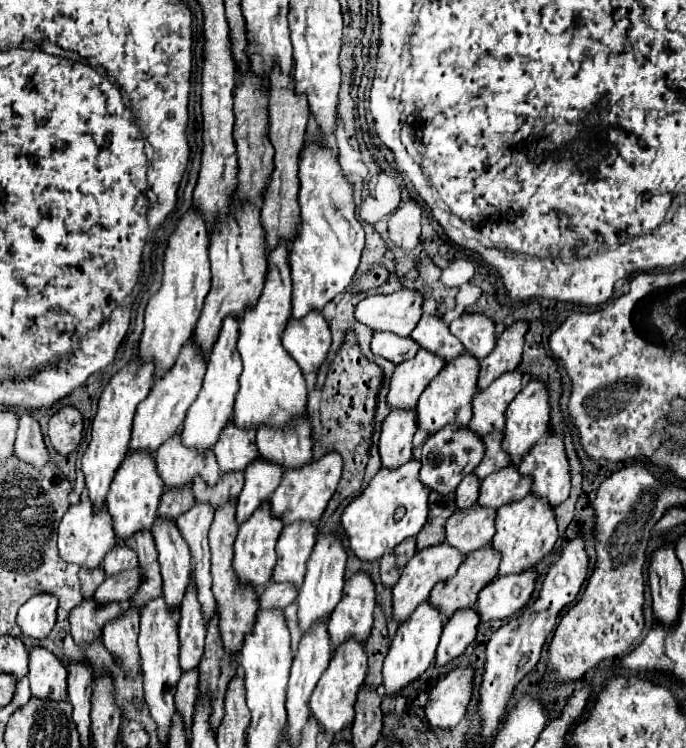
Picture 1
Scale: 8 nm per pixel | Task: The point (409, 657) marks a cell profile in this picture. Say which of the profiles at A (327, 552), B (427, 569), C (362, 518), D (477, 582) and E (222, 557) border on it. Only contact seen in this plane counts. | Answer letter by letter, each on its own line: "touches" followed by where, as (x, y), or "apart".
A: apart
B: touches (412, 612)
C: apart
D: touches (437, 610)
E: apart

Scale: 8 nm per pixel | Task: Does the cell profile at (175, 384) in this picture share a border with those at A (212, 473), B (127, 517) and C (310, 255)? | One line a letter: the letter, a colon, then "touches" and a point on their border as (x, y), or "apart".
A: touches (166, 440)
B: touches (141, 452)
C: apart

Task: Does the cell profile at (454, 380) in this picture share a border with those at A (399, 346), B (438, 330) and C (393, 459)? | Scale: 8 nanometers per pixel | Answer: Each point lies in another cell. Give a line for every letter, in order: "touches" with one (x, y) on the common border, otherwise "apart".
A: apart
B: touches (454, 359)
C: touches (415, 419)

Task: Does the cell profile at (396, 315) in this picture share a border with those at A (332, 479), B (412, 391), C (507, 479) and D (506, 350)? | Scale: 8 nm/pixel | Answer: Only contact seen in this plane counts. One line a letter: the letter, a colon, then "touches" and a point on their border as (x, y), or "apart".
A: apart
B: apart
C: apart
D: apart

